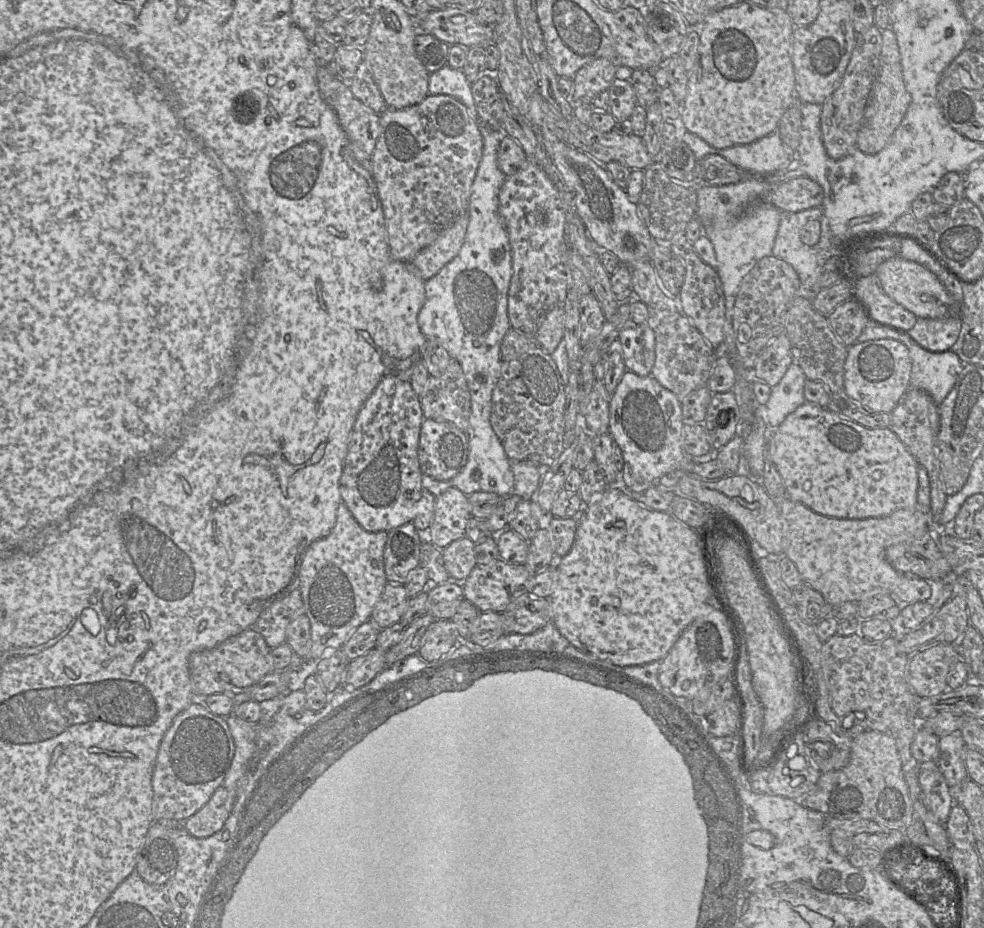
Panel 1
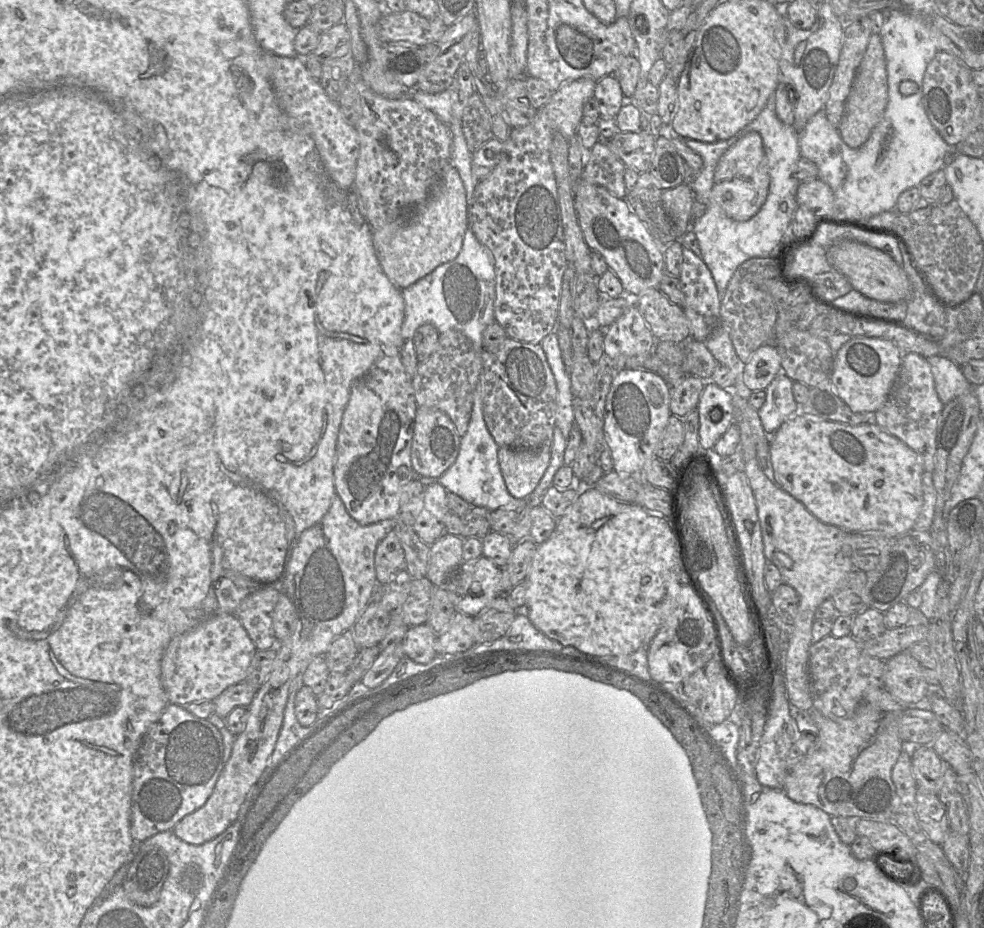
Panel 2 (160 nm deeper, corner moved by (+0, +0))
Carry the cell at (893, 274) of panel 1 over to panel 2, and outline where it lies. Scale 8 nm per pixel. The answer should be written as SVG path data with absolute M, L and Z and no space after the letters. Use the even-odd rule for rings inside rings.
M842 240L829 248L827 260L831 266L843 274L853 290L884 303L906 302L912 293L911 282L904 271L888 254L853 240Z

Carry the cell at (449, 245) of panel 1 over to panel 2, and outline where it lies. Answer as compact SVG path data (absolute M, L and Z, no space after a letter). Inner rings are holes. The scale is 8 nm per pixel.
M447 163L427 197L398 222L373 231L375 253L389 280L405 289L441 264L454 260L462 249L468 229L466 191L457 169Z

